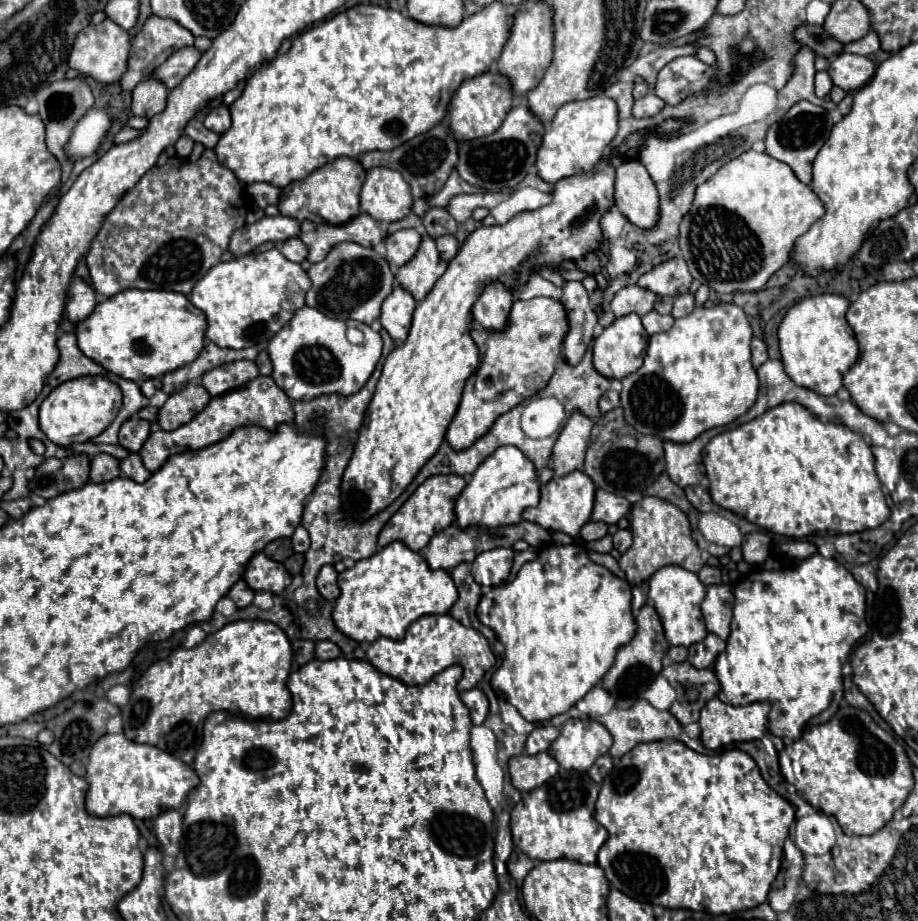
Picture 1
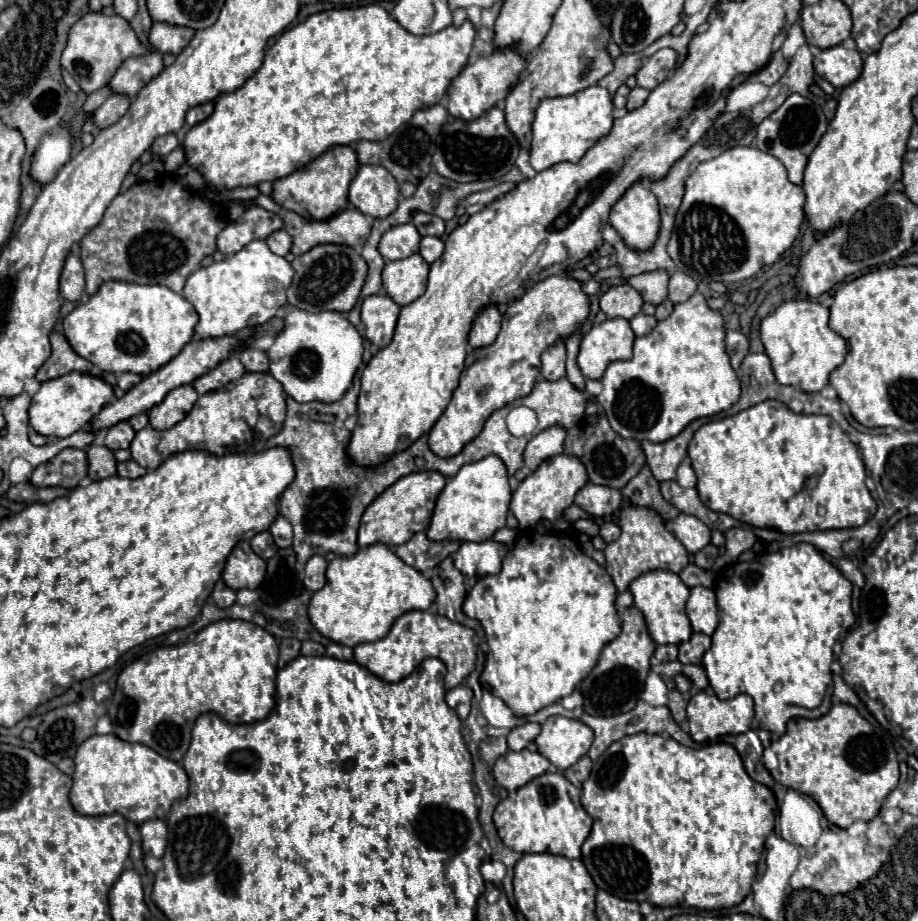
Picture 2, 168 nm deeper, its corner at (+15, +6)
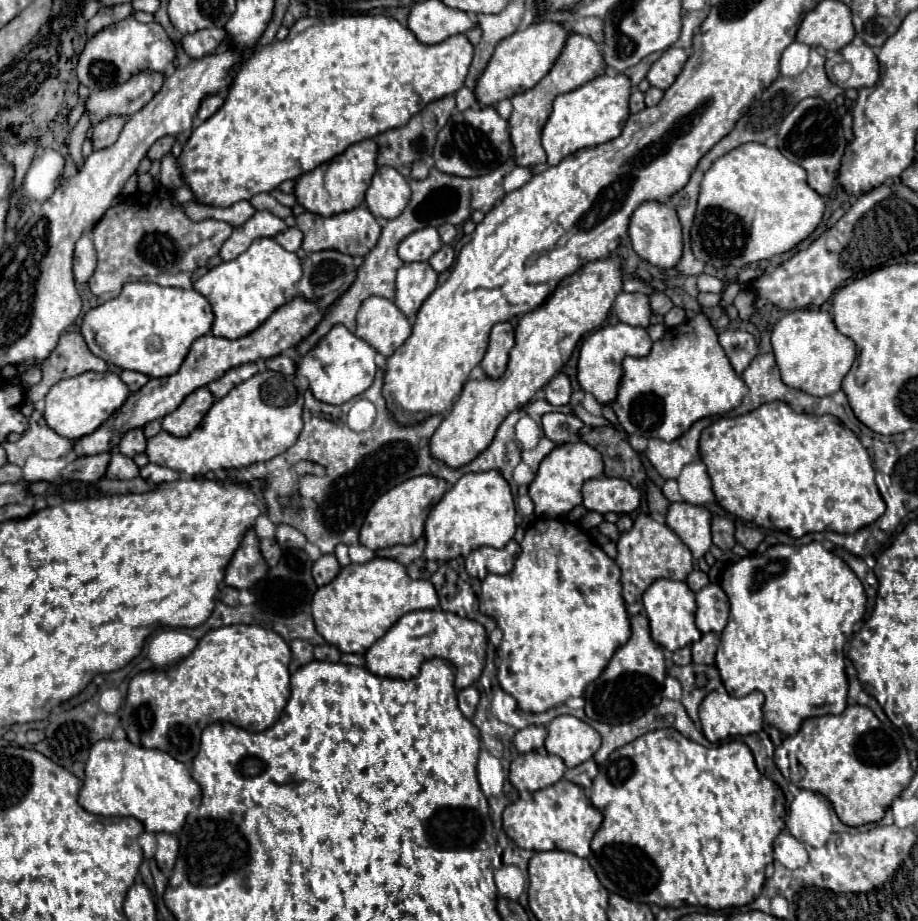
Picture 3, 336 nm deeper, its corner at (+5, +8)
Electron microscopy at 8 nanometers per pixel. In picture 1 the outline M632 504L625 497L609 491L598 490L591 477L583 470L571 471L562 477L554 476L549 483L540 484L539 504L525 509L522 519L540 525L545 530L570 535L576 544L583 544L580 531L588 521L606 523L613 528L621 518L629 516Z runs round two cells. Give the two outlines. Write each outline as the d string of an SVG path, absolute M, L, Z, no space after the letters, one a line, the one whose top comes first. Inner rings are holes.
M583 470L571 471L562 477L554 476L549 483L540 484L539 504L525 509L522 519L536 523L551 532L562 531L575 539L576 544L583 544L580 531L583 525L590 521L596 490L591 477Z
M597 489L590 521L603 522L613 528L621 518L629 516L631 507L625 497Z

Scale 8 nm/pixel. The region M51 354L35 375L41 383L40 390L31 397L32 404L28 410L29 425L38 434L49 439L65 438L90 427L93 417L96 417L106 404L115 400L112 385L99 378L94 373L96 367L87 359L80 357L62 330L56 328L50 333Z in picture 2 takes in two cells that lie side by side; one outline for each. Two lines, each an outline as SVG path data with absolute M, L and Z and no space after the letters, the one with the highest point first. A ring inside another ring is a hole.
M56 328L50 333L49 340L51 343L51 354L48 360L42 364L35 375L36 381L45 383L49 379L67 375L72 371L79 371L79 373L93 373L96 367L87 359L80 357L72 346L62 330Z
M72 371L67 375L49 379L41 383L40 390L31 397L32 404L28 410L29 425L38 434L49 439L65 438L90 427L93 417L96 417L106 404L115 400L112 385L99 378L96 373L79 373Z

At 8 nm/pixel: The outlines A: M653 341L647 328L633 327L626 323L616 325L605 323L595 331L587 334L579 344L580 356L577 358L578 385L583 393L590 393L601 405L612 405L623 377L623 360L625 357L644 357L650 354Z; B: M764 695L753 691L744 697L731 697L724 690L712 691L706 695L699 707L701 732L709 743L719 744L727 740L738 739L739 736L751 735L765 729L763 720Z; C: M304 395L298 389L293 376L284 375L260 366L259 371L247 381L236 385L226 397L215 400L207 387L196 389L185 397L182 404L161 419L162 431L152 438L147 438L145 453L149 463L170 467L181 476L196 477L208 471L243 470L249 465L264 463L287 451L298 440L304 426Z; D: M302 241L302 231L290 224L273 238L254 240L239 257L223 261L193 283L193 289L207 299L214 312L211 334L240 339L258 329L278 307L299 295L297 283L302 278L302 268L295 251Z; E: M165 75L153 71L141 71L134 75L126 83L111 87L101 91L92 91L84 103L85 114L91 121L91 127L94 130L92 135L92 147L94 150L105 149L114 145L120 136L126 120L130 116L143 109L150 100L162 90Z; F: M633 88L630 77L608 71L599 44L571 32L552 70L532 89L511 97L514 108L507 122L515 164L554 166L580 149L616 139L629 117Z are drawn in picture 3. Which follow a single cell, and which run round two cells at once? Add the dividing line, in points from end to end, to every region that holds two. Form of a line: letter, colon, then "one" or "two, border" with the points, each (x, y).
A: one
B: one
C: two, border (215, 400), (206, 411), (199, 425), (190, 434), (175, 436), (162, 430)
D: two, border (272, 238), (287, 250), (294, 252)
E: two, border (125, 120), (119, 115), (108, 116), (93, 128)
F: two, border (607, 71), (560, 94), (552, 102), (552, 110), (543, 125), (540, 138), (547, 163)

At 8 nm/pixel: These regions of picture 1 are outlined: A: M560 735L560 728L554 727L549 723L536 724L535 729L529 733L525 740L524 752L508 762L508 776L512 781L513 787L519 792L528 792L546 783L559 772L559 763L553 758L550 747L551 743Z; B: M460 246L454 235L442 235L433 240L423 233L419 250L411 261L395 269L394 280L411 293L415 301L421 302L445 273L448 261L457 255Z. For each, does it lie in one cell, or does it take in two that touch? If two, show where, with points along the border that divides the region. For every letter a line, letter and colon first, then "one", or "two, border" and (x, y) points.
A: two, border (524, 751), (526, 754), (549, 751)
B: two, border (434, 240), (439, 256), (447, 262)

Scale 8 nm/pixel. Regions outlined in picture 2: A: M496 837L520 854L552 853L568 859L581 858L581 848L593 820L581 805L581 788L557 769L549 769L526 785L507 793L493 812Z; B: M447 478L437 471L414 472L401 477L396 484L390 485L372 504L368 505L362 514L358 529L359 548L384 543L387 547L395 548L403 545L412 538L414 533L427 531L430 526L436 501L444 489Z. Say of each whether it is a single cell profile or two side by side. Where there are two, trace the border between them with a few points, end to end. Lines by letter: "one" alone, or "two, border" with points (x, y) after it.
A: one
B: one

